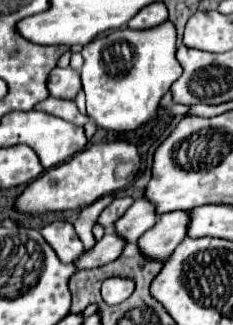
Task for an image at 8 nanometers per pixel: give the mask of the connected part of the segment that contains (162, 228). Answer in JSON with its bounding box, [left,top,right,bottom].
[139,210,191,258]

